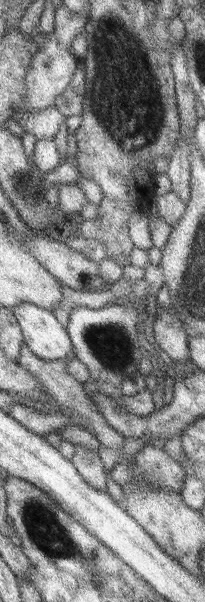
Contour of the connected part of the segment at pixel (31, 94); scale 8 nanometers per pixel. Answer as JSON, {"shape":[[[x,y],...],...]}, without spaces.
{"shape":[[[52,33],[44,36],[44,42],[40,43],[40,48],[32,55],[24,76],[26,112],[49,107],[54,98],[71,82],[72,74],[79,66],[79,59],[63,50]]]}

